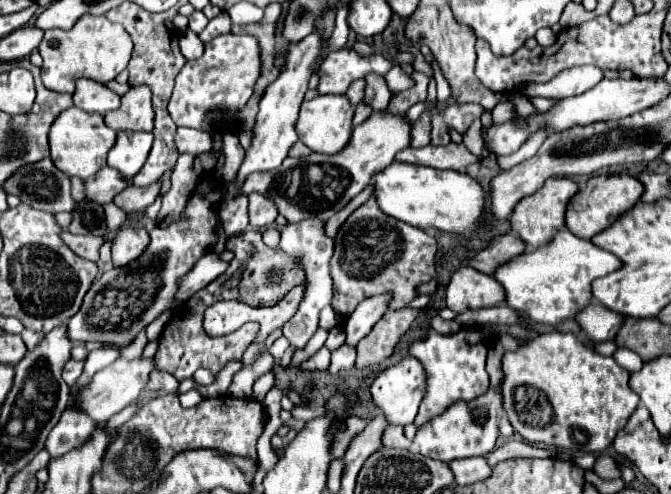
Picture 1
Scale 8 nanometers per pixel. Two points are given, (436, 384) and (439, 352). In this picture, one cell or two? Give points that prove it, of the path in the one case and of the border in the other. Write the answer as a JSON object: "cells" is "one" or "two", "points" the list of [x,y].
{"cells":"one","points":[[441,366]]}

